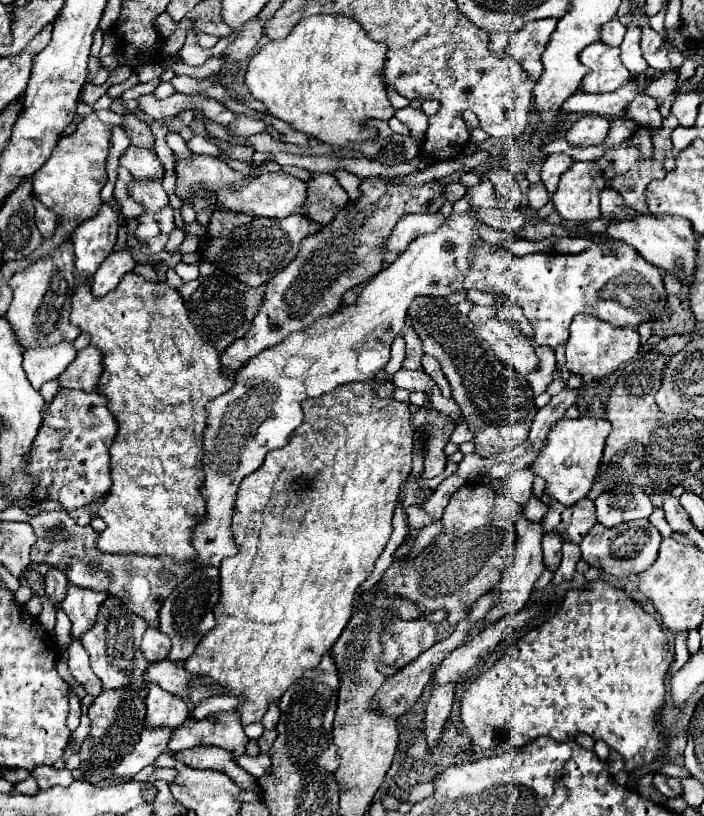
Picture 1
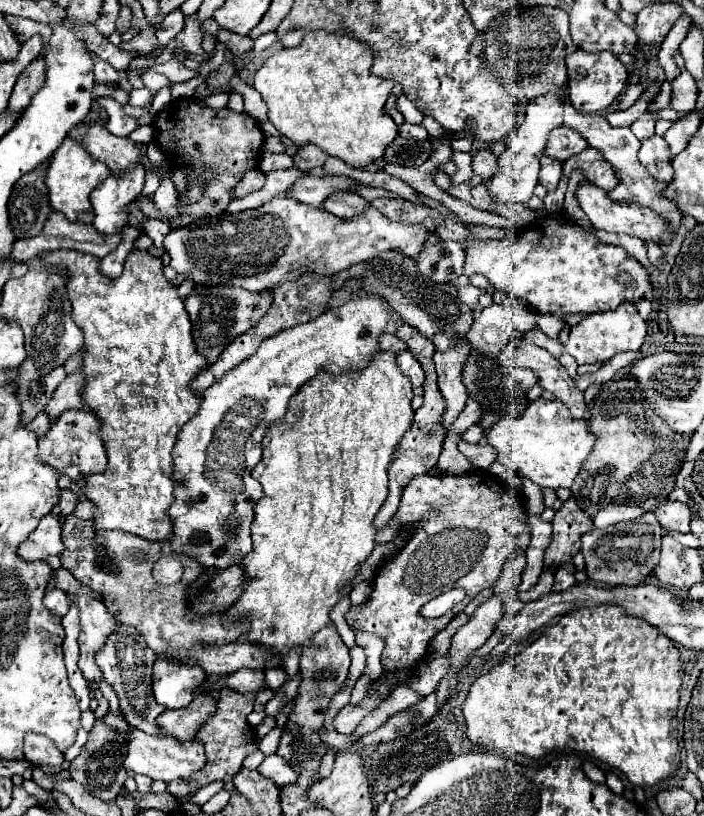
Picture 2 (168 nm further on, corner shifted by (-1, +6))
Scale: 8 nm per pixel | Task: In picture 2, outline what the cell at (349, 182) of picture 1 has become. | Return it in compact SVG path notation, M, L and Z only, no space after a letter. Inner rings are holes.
M277 196L259 208L211 216L205 222L199 218L187 226L179 226L165 236L165 250L171 256L169 266L179 274L187 274L199 286L231 284L261 294L273 292L279 284L297 280L305 272L329 276L389 250L417 256L427 238L429 232L425 228L385 220L371 206L361 216L343 220L323 208Z

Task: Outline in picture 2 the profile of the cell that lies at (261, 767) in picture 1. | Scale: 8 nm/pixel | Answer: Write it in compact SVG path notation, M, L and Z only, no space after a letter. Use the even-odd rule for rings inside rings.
M273 754L273 756L267 756L261 764L261 774L265 778L271 778L279 788L283 786L289 786L289 784L295 784L299 780L299 774L293 772L293 768L287 764L285 758Z

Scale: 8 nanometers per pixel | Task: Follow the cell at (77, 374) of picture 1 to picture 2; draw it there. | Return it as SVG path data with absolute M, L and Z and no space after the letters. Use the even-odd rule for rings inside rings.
M73 372L71 376L67 376L57 390L53 392L51 400L45 406L45 414L51 422L55 422L65 410L81 410L83 408L83 396L81 396L81 388L83 388L83 376L81 372Z

